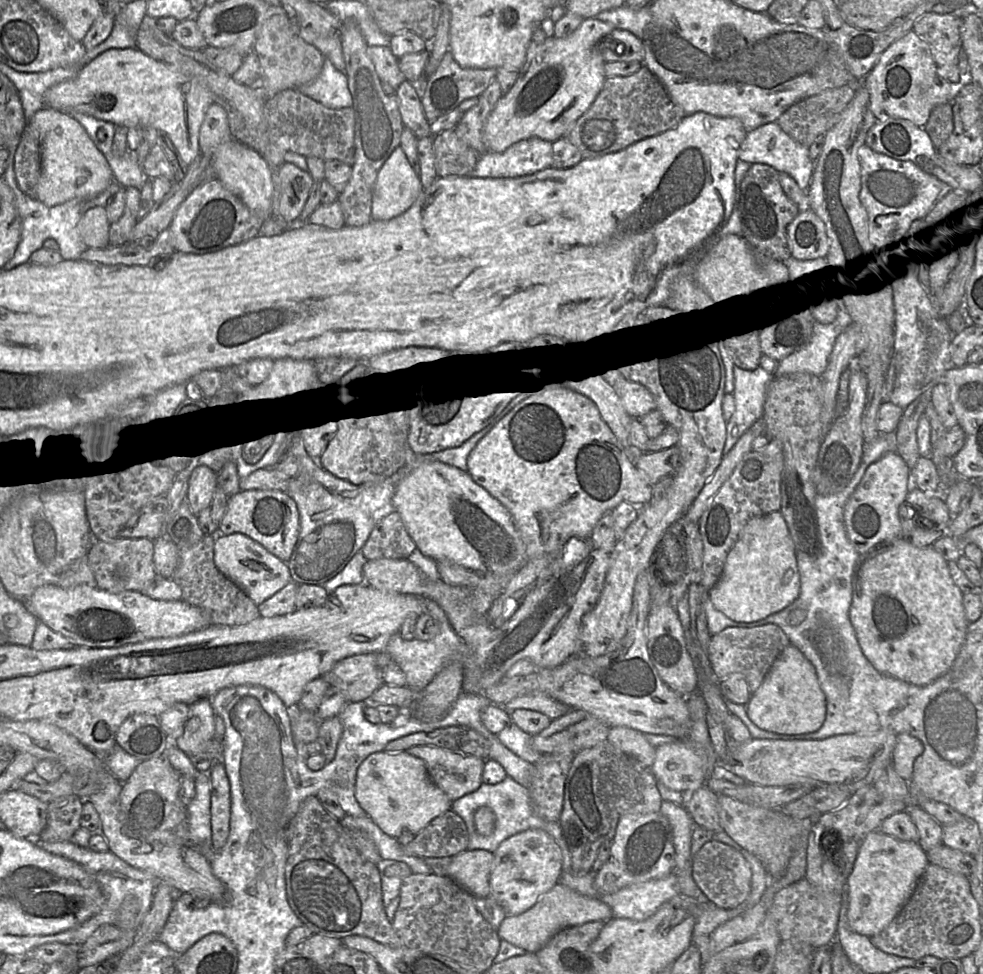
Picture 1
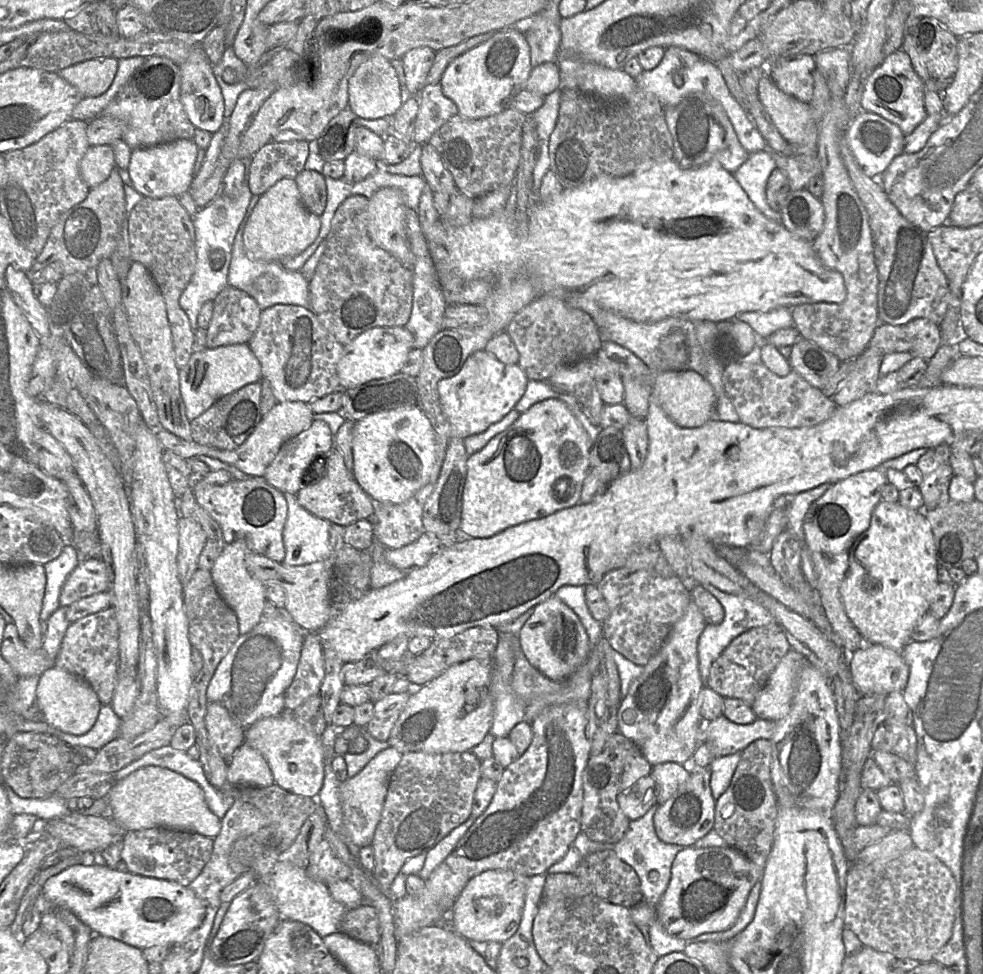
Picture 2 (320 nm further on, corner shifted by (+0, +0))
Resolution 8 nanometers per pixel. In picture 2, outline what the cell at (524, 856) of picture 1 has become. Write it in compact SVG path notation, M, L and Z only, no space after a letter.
M487 870L471 878L455 900L449 917L451 928L464 939L503 943L518 929L524 906L527 876L510 870Z

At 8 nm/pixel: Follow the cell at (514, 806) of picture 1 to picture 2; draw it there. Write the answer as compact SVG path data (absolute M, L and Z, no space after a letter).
M477 817L469 818L466 822L455 828L441 841L439 841L434 847L427 851L424 865L418 876L426 880L434 871L434 869L440 865L446 857L454 850L459 840L464 836L468 829L477 820Z

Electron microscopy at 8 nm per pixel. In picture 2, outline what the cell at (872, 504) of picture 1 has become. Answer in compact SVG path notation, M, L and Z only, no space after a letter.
M871 469L851 475L830 486L822 496L810 505L804 517L804 544L810 552L814 564L817 576L816 592L821 596L819 598L820 605L833 631L838 636L844 653L847 654L852 654L858 649L861 649L866 642L846 614L840 598L839 587L848 571L850 548L855 539L870 526L872 512L876 505L882 500L882 490L887 482L888 479L885 471L881 469Z

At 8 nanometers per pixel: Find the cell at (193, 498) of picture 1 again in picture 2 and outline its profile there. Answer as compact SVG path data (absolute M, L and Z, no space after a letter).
M180 516L178 527L178 573L184 586L199 567L199 557L207 535L202 526L189 517Z

